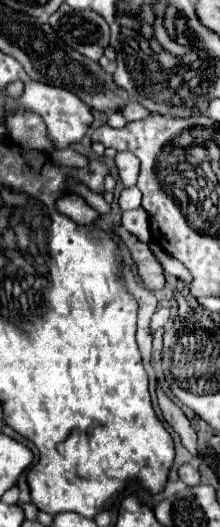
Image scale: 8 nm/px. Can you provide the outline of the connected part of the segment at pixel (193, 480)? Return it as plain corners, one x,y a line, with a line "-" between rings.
184,465
178,469
178,475
180,479
186,483
186,485
198,485
200,483
200,473
196,471
196,467
192,465

